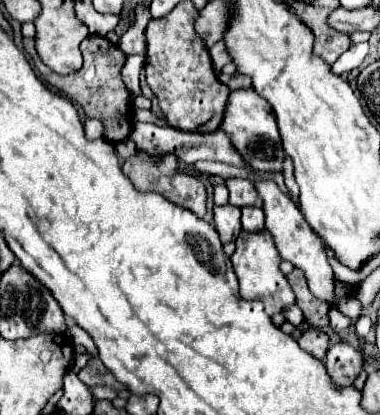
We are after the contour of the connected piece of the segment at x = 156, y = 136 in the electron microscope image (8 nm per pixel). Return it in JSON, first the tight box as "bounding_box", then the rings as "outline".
{"bounding_box":[129,122,253,170],"outline":[[[135,122],[133,130],[129,134],[129,140],[135,142],[137,150],[145,152],[145,154],[153,154],[153,156],[163,156],[163,154],[173,154],[177,156],[179,162],[193,166],[197,160],[213,160],[213,162],[225,162],[237,168],[247,168],[253,170],[243,156],[237,152],[237,148],[233,146],[233,142],[229,140],[229,136],[219,128],[215,132],[207,132],[207,134],[199,134],[199,132],[185,132],[185,130],[177,130],[177,128],[163,128],[157,124],[143,124],[143,122]]]}

